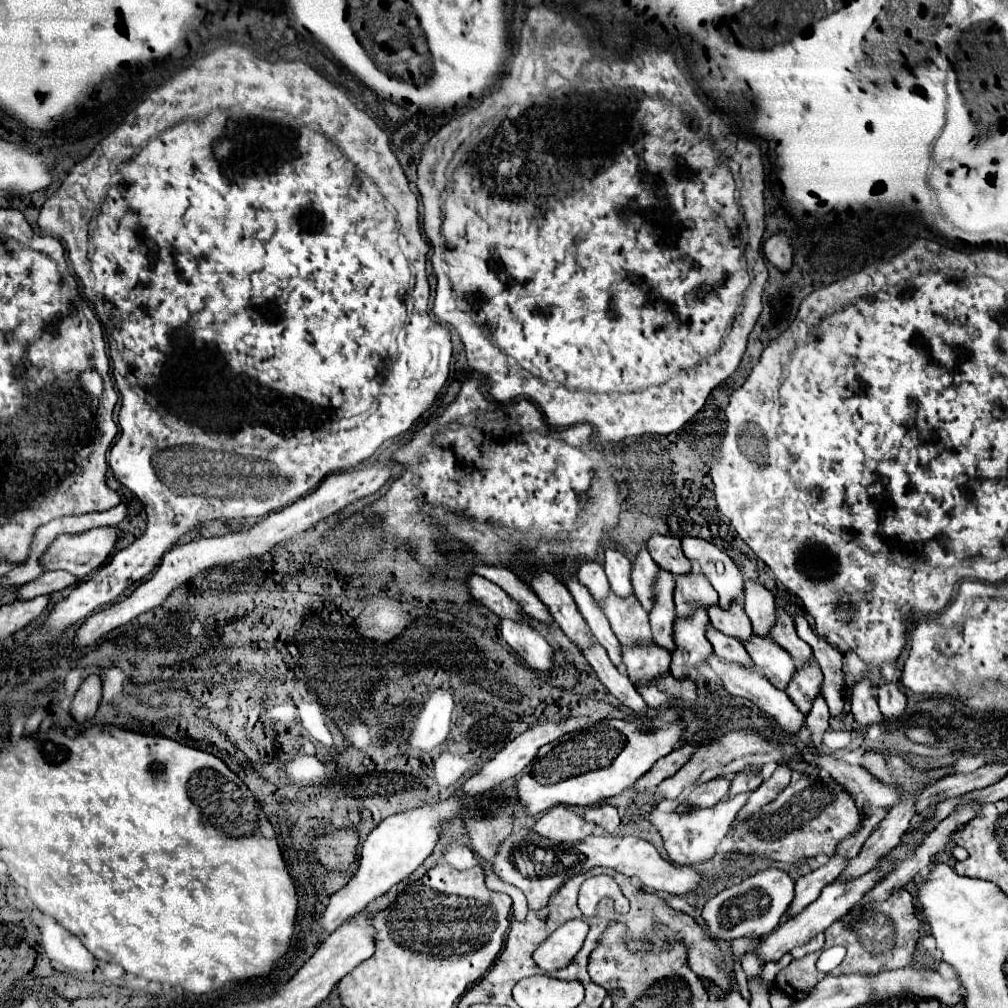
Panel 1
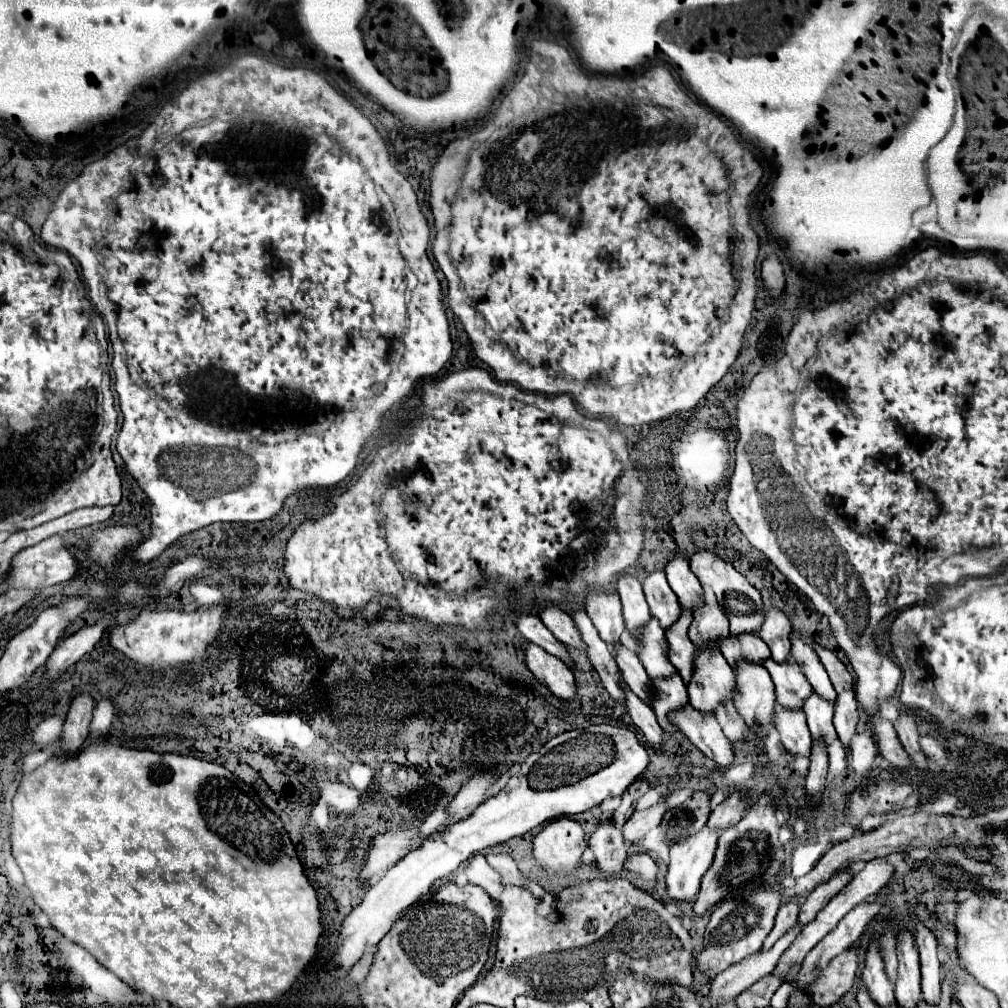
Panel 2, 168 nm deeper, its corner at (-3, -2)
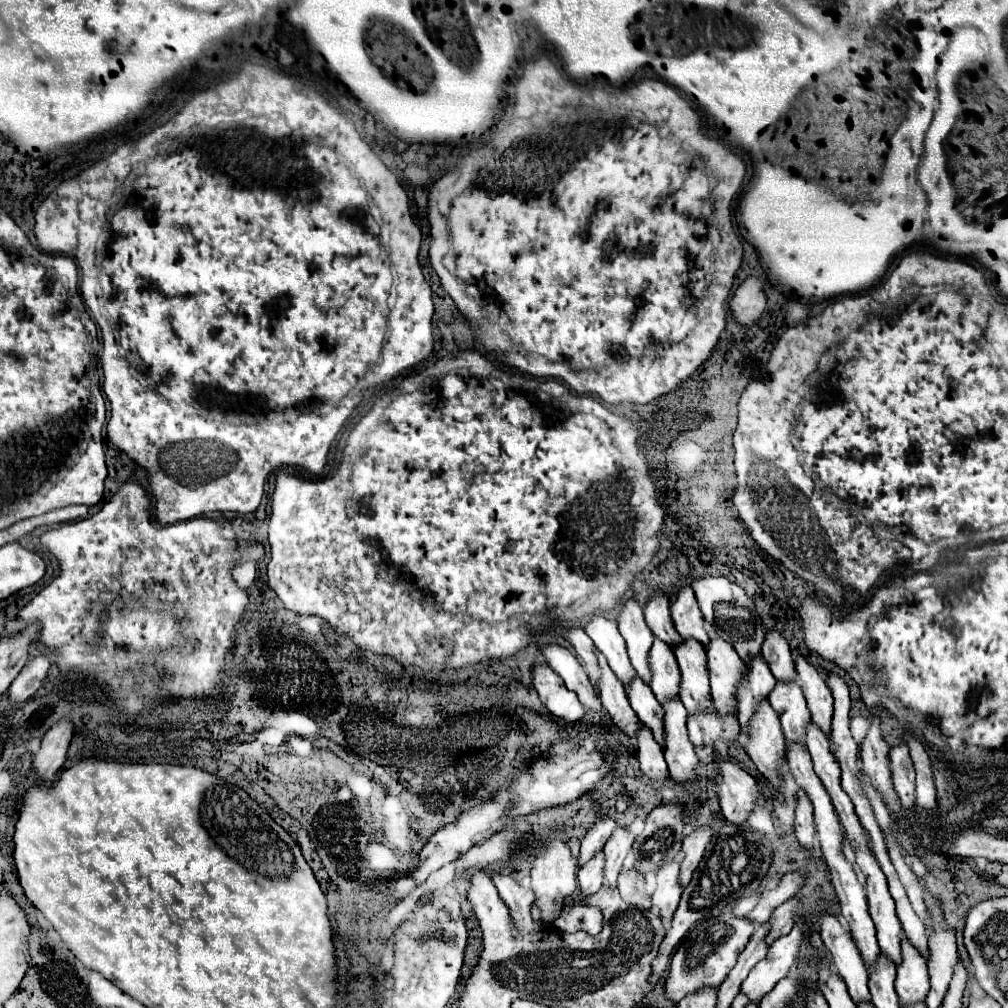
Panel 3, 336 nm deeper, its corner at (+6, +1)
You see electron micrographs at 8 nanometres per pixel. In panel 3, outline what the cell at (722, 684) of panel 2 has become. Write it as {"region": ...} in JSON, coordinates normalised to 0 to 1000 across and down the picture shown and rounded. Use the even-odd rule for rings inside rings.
{"region":[[[693,706],[682,712],[684,732],[688,740],[691,742],[711,742],[713,736],[725,738],[731,734],[731,728],[735,726],[731,712],[715,710],[713,706]]]}

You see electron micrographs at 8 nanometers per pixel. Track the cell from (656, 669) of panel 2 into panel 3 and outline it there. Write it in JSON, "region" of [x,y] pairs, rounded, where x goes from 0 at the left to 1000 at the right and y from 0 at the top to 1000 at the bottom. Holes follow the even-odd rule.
{"region":[[[650,633],[648,643],[644,647],[644,663],[648,667],[646,685],[654,698],[660,700],[660,692],[674,692],[676,667],[668,645],[664,645],[664,641],[654,633]]]}

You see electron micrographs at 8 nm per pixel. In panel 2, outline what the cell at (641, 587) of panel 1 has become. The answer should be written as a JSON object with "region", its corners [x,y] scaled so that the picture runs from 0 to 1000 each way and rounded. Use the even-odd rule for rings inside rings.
{"region":[[[647,566],[639,574],[637,582],[639,582],[641,596],[645,600],[647,612],[651,612],[659,624],[665,622],[673,614],[677,604],[673,600],[673,592],[669,592],[669,586],[661,576],[661,570],[657,566]]]}

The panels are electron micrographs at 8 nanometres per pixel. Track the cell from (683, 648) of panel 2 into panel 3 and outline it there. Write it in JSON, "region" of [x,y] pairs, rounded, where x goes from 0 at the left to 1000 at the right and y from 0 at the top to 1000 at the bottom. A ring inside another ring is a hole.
{"region":[[[680,635],[668,643],[676,665],[676,696],[684,708],[691,704],[707,704],[703,692],[703,667],[699,645],[691,635]]]}

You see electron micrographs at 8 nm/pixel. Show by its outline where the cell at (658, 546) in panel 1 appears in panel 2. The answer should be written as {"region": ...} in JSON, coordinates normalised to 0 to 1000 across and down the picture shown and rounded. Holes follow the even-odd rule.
{"region":[[[669,551],[667,555],[663,555],[659,568],[663,572],[667,586],[673,590],[677,604],[688,604],[688,602],[696,600],[698,592],[696,592],[694,576],[685,566],[683,555],[679,551]]]}

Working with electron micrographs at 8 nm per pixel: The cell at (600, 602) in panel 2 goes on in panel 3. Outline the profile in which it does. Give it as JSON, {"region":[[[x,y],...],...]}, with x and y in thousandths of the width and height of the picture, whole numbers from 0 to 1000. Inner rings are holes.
{"region":[[[590,611],[580,621],[580,627],[590,637],[592,645],[596,645],[600,649],[600,653],[604,657],[604,663],[610,667],[610,671],[622,683],[632,673],[632,669],[630,669],[630,665],[624,657],[618,631],[612,625],[612,617],[602,613],[602,611]]]}

